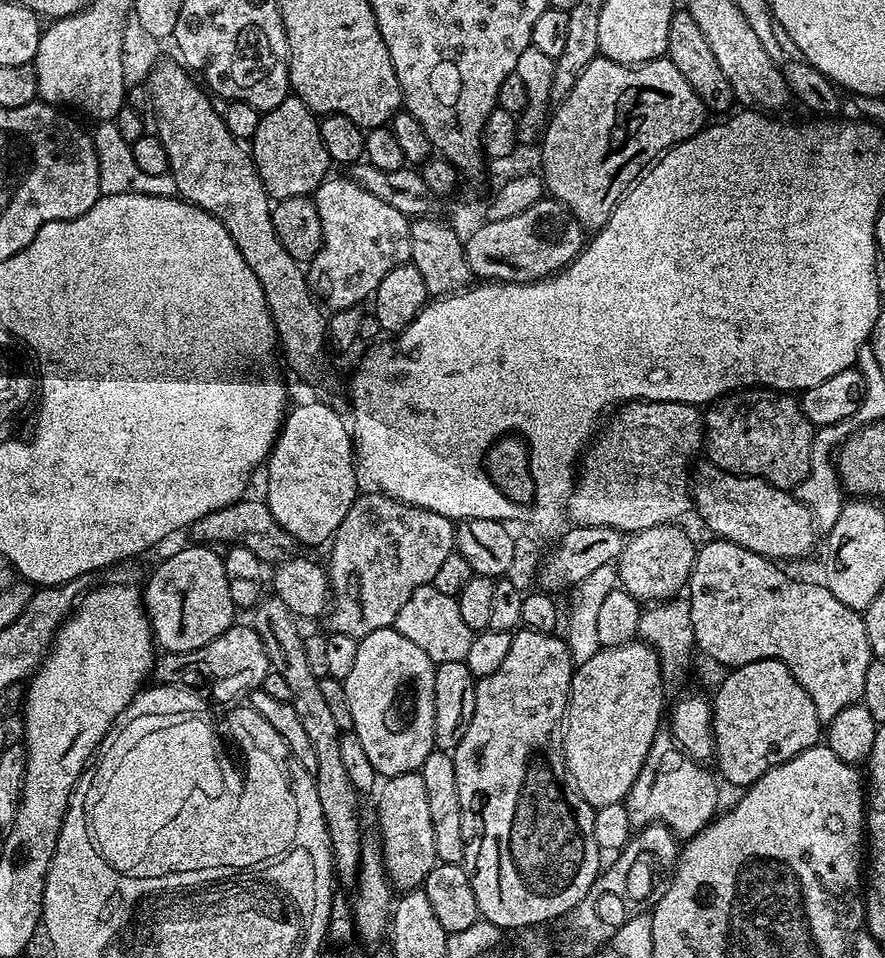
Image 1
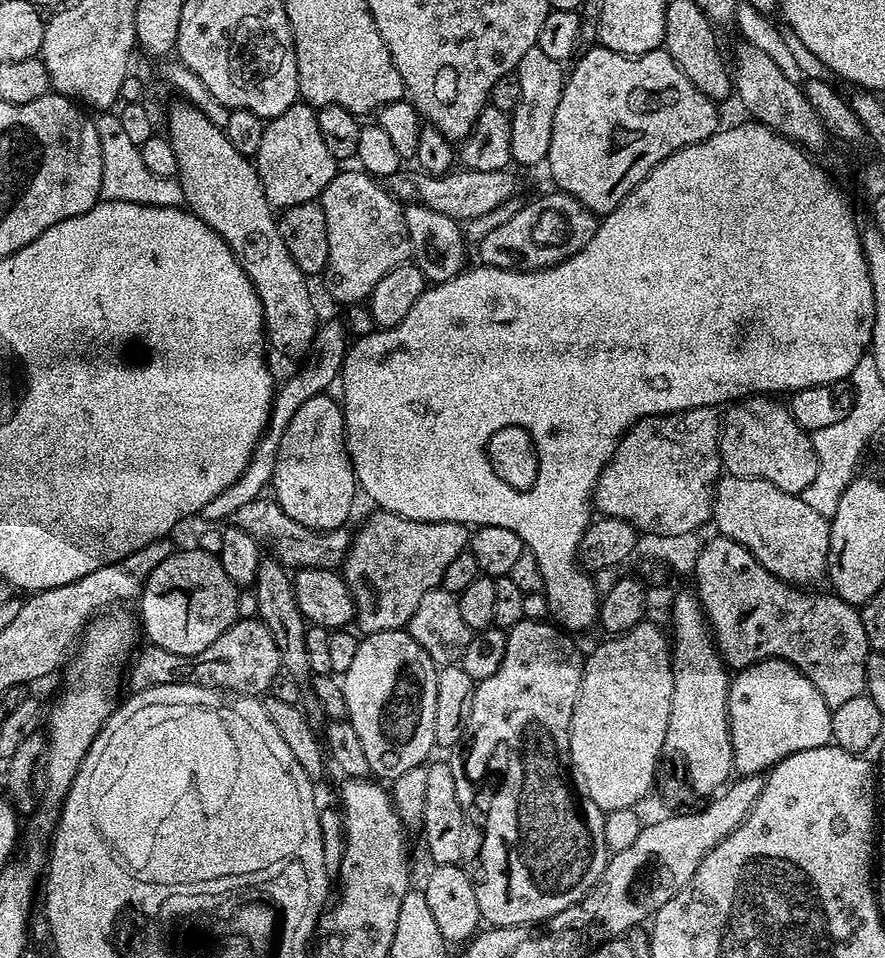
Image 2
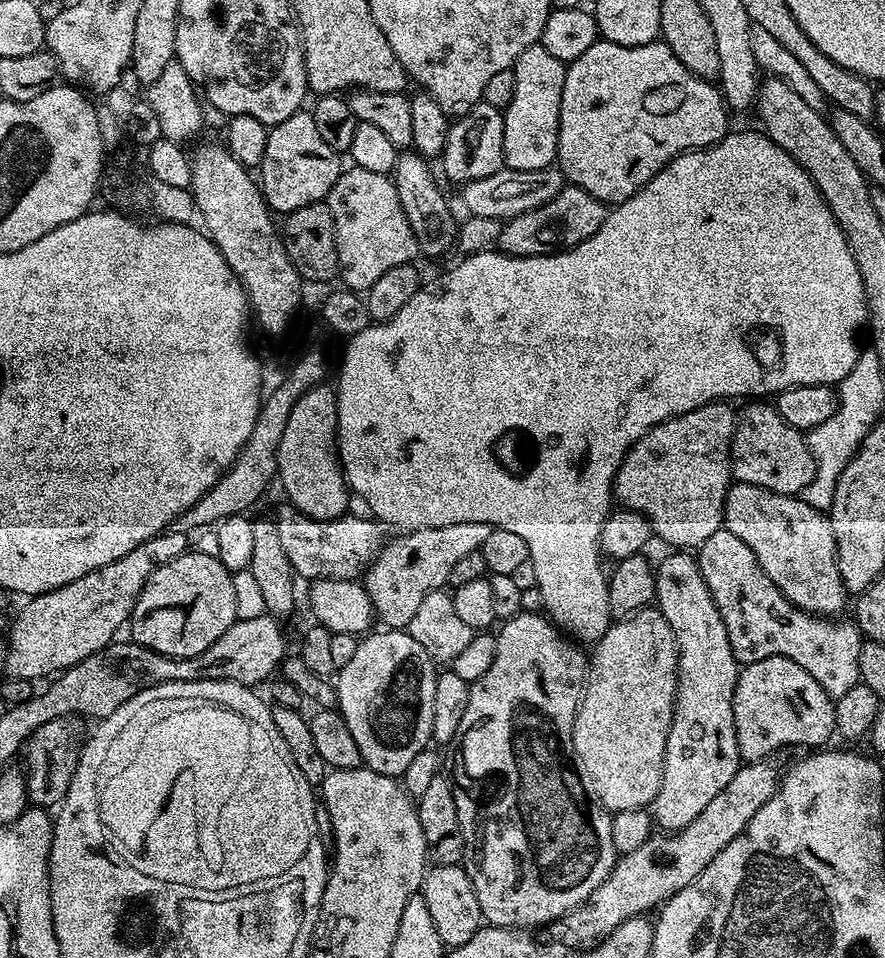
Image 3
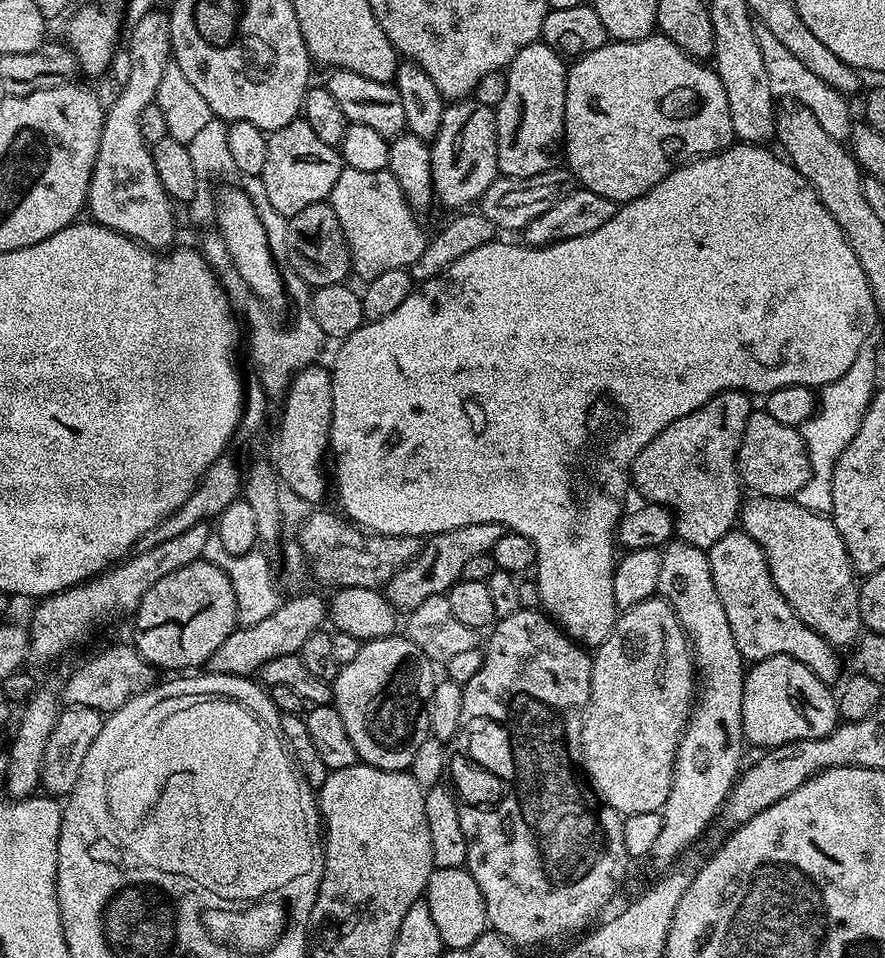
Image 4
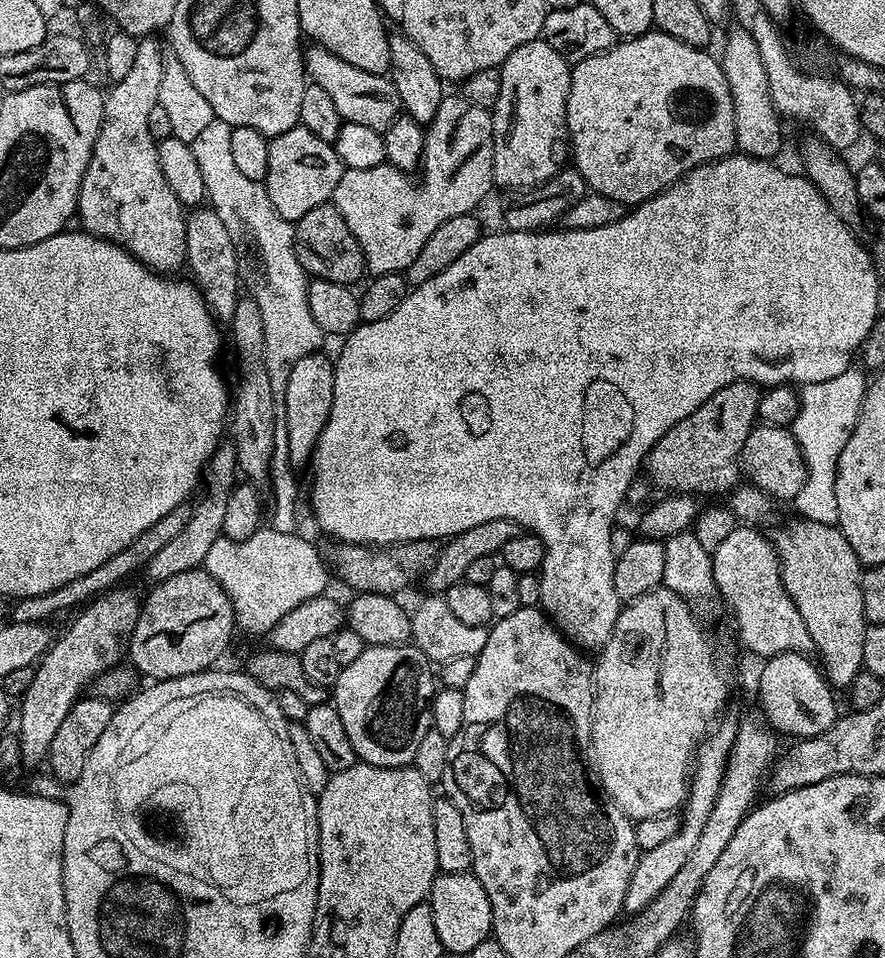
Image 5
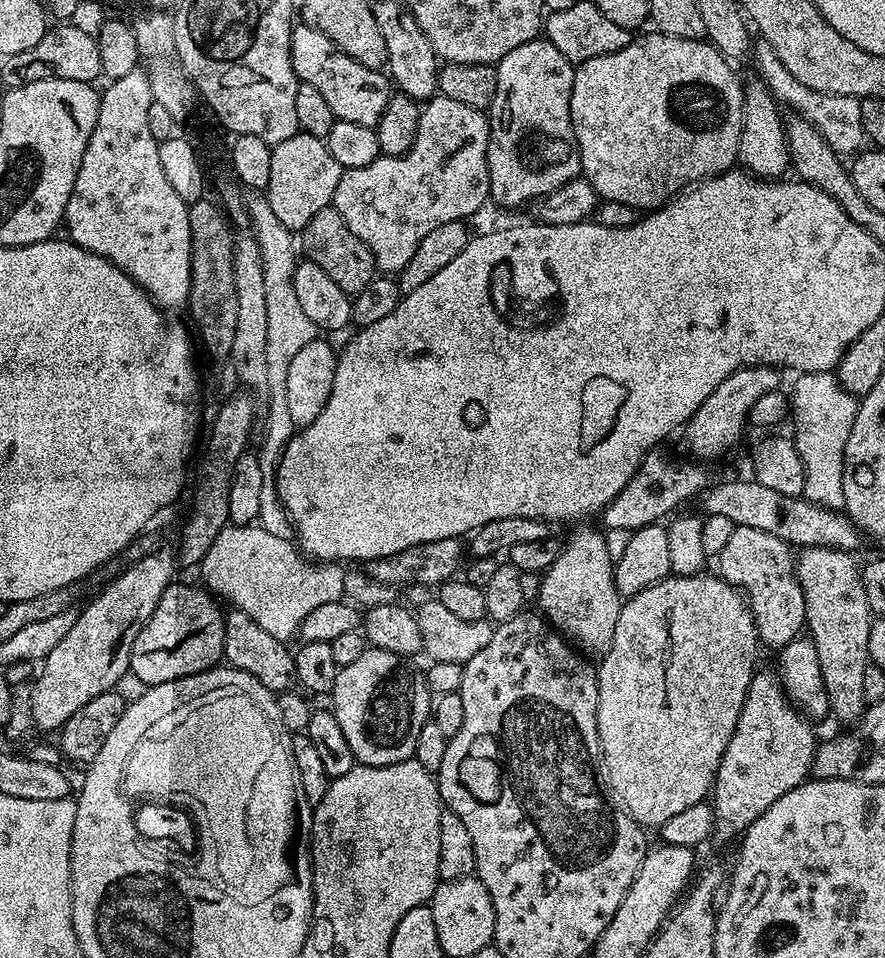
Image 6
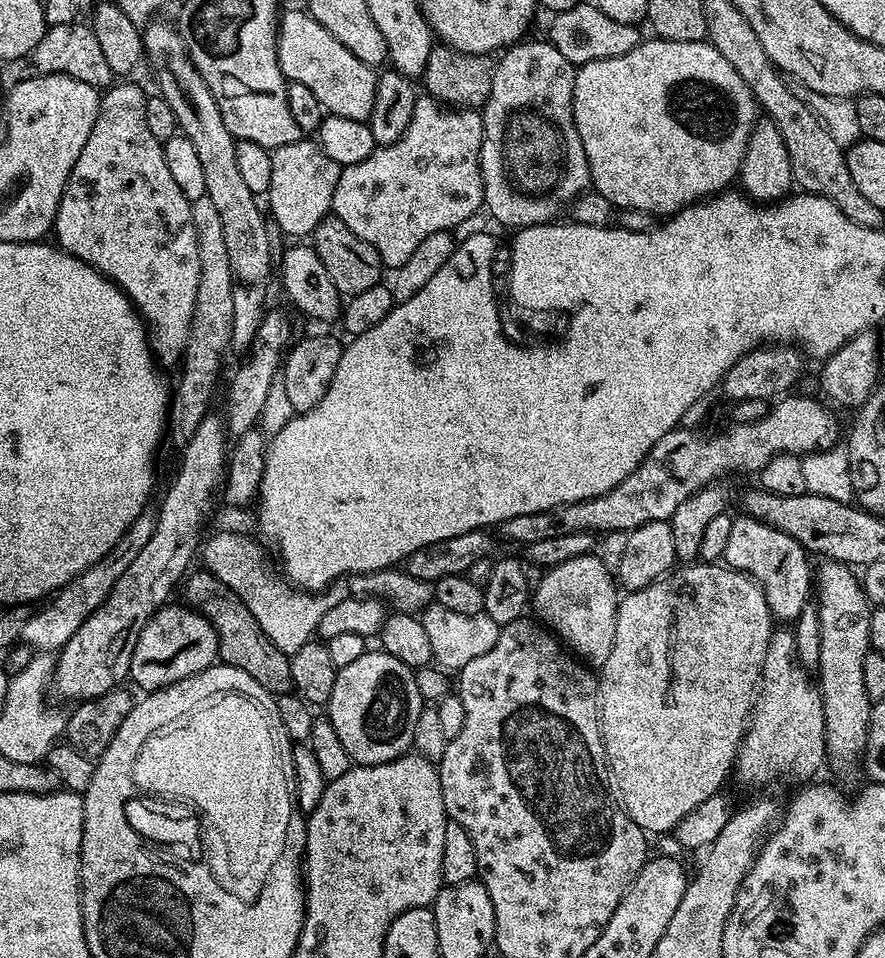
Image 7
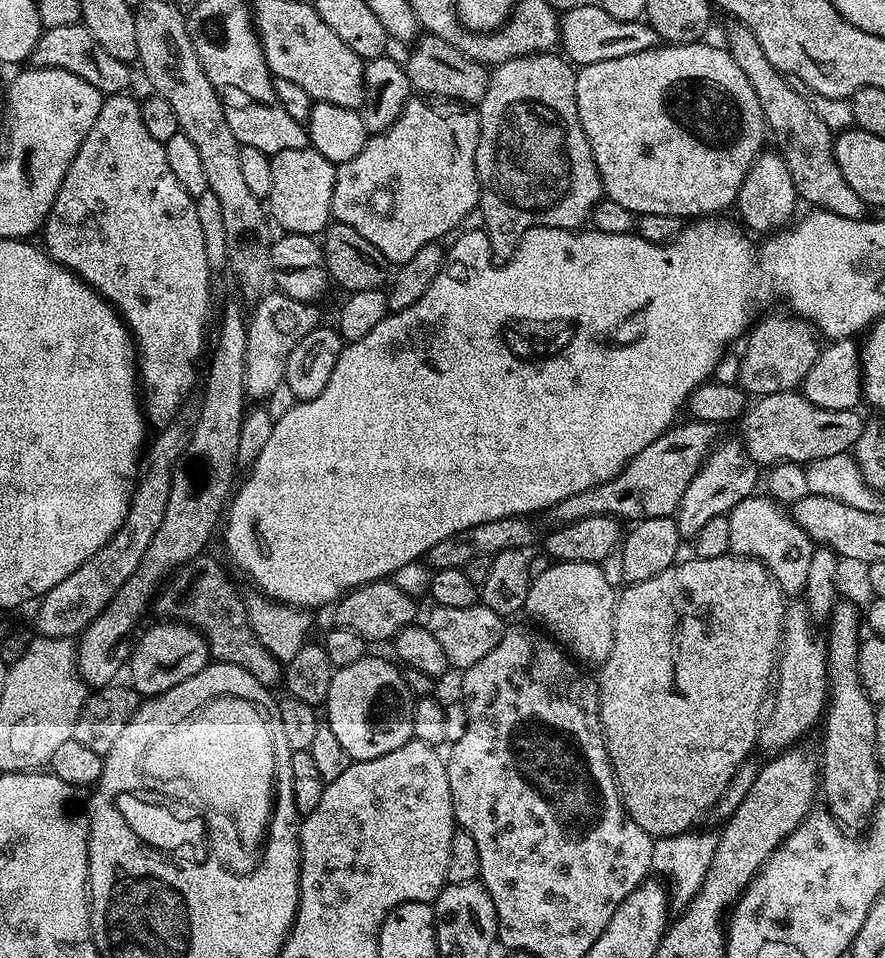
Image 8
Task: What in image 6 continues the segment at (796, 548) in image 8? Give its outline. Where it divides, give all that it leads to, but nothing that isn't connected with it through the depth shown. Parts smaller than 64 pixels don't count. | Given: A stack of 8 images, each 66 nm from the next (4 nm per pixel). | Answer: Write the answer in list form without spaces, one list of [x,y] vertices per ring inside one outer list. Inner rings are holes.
[[[750,526],[733,527],[718,557],[719,575],[744,593],[752,609],[759,643],[769,644],[773,650],[784,648],[806,628],[802,590],[794,586],[793,561],[787,560],[780,552],[772,556],[772,548],[780,550],[784,547],[782,538],[774,538],[774,534],[766,534],[766,530],[750,530]]]

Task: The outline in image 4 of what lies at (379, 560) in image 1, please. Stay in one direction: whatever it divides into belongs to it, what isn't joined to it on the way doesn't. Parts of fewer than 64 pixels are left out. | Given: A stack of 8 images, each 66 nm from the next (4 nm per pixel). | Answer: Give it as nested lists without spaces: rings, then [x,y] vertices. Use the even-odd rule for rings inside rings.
[[[478,522],[474,526],[462,526],[458,530],[439,532],[437,536],[427,537],[412,563],[406,565],[386,586],[388,600],[397,610],[411,610],[422,606],[426,598],[445,595],[460,579],[462,566],[466,566],[466,561],[478,554],[491,553],[494,542],[498,542],[504,532],[505,529],[500,524]]]

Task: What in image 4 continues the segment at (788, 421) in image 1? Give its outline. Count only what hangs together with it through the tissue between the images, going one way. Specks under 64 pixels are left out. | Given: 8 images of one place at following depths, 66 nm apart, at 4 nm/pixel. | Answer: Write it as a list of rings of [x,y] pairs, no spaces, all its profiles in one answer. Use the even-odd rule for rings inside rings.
[[[754,410],[746,422],[746,430],[742,434],[736,465],[740,471],[743,487],[753,488],[751,491],[761,496],[795,497],[796,492],[802,490],[802,486],[806,486],[806,482],[812,476],[808,447],[804,445],[803,435],[790,426],[782,426],[782,422],[770,418],[770,414],[763,410]]]

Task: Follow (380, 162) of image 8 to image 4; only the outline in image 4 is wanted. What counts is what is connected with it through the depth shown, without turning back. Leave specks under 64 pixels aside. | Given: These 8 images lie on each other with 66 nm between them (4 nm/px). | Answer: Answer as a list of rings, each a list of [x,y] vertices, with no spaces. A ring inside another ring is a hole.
[[[475,98],[449,103],[442,114],[442,126],[430,147],[435,199],[439,203],[441,200],[448,208],[456,208],[452,210],[464,210],[475,205],[500,176],[496,109],[478,103]],[[345,167],[338,182],[334,182],[330,203],[334,214],[338,214],[342,234],[346,234],[346,242],[352,255],[352,272],[355,275],[360,275],[361,281],[367,282],[378,278],[378,274],[386,274],[386,270],[411,269],[418,254],[422,254],[422,250],[428,245],[429,237],[424,236],[423,226],[416,221],[419,219],[414,215],[412,207],[406,202],[400,184],[387,170],[371,172],[370,170],[354,170]]]

